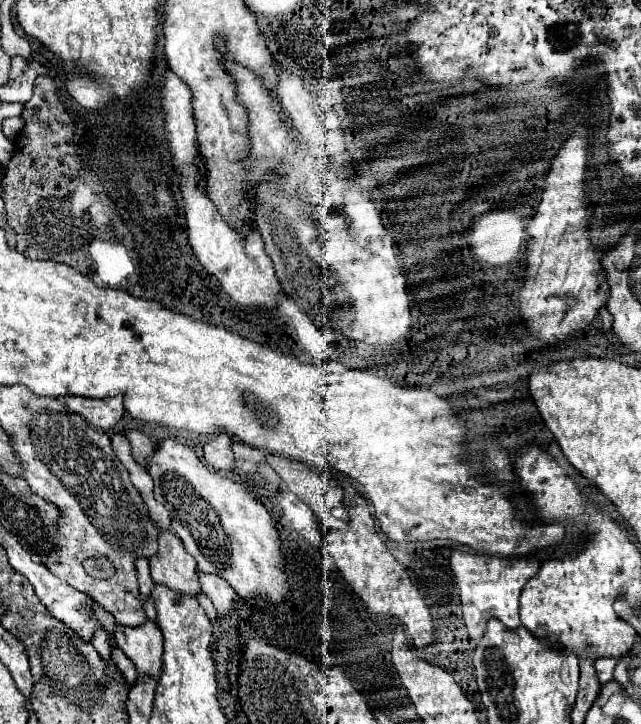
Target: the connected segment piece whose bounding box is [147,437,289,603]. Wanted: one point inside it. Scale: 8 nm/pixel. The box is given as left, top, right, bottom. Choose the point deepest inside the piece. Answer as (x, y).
(229, 532)

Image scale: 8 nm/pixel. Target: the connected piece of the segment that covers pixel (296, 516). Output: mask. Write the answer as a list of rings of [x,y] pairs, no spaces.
[[[287,489],[279,491],[277,501],[279,501],[279,507],[283,509],[285,519],[293,525],[293,529],[299,531],[315,549],[321,551],[323,549],[323,535],[317,529],[313,511],[295,493],[291,493]]]

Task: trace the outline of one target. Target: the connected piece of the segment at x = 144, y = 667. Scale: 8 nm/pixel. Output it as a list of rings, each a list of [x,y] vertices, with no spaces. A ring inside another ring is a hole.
[[[147,619],[141,627],[125,627],[117,623],[113,635],[123,653],[135,663],[139,675],[153,675],[155,679],[161,673],[161,655],[163,655],[163,635],[157,625]]]

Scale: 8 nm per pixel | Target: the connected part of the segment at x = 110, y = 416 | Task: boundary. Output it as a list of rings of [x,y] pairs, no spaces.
[[[69,395],[65,397],[65,401],[73,413],[85,417],[87,423],[97,429],[113,429],[125,415],[122,395],[101,399],[101,401]]]

